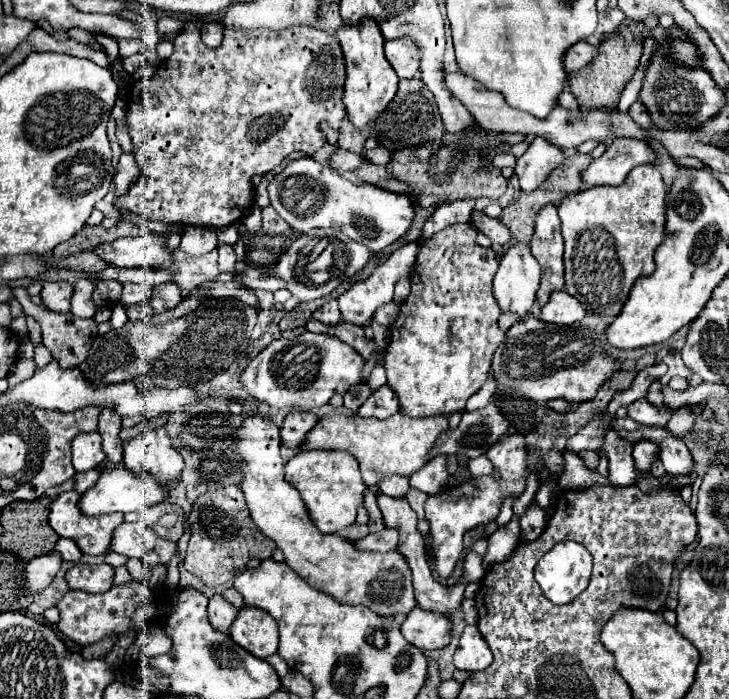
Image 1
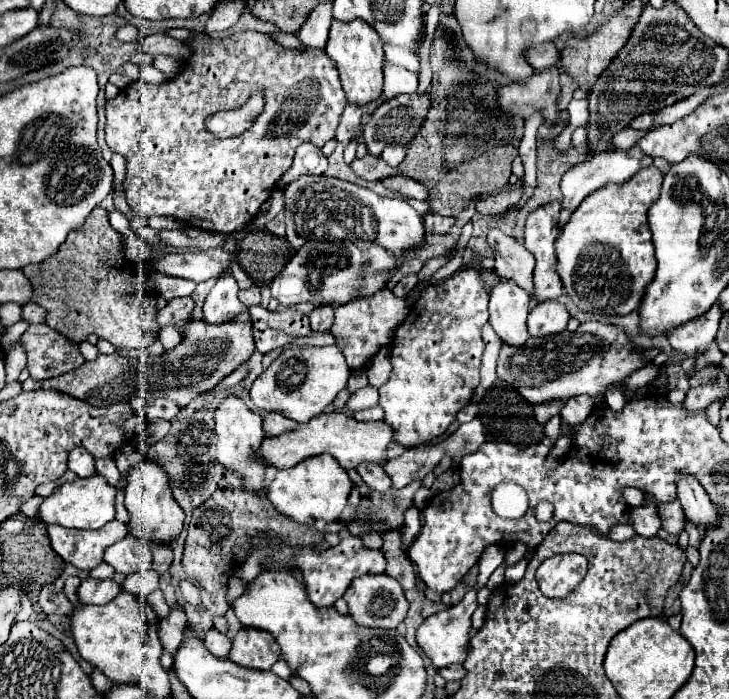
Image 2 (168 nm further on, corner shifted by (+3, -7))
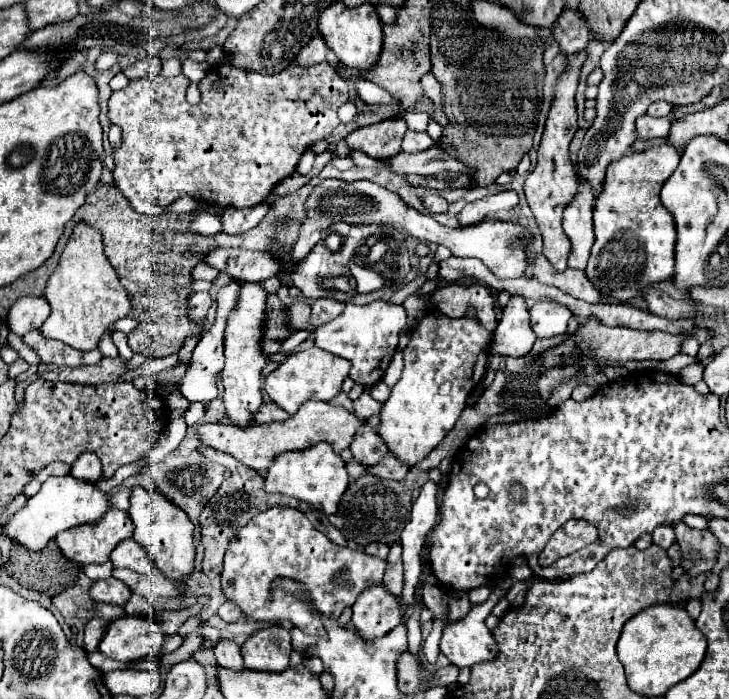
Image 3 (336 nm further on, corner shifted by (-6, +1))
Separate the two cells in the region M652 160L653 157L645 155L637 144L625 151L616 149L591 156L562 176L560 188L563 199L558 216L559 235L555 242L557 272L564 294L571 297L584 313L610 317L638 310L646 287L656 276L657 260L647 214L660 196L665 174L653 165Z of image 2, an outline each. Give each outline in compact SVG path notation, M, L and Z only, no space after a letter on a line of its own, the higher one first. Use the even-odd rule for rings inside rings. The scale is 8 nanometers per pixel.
M634 145L630 149L623 151L622 149L616 149L616 151L610 150L605 152L605 154L596 154L587 158L587 161L580 163L580 165L575 165L569 171L566 171L562 176L560 183L560 188L562 191L563 199L561 201L561 210L558 216L558 230L559 232L564 229L567 221L570 220L572 213L576 211L580 203L584 201L585 197L588 197L593 191L597 191L600 187L605 187L606 184L615 183L622 185L626 183L631 177L638 171L645 169L645 167L650 167L653 164L653 157L645 155L641 151L640 147Z
M652 164L622 185L600 187L585 197L559 232L555 242L557 272L564 294L584 313L610 317L638 310L646 287L656 276L657 260L647 214L660 196L664 176Z

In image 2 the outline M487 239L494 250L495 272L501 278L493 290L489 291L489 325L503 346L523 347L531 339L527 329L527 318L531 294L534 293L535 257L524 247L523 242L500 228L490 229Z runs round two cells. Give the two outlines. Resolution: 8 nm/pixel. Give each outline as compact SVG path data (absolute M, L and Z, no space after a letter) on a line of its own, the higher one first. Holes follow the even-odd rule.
M492 228L488 243L493 248L495 272L500 278L514 281L526 293L534 293L533 273L535 257L524 247L523 242L508 235L502 229Z
M505 278L489 291L489 325L503 346L523 347L531 339L527 329L531 299L531 294Z

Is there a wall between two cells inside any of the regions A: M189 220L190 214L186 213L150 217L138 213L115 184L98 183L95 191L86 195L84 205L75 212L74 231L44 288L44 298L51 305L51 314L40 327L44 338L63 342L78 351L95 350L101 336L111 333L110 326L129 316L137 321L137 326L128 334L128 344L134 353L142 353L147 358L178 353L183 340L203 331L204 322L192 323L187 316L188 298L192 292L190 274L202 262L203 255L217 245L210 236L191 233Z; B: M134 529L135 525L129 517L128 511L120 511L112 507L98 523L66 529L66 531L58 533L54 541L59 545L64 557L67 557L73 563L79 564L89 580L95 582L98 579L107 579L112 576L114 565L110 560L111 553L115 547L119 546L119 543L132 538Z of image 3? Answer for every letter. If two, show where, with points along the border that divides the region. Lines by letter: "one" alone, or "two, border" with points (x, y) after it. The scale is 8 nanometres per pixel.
A: two, border (76, 223), (86, 222), (101, 235), (104, 255), (130, 302), (128, 315)
B: two, border (109, 560), (101, 563), (89, 563), (81, 567)

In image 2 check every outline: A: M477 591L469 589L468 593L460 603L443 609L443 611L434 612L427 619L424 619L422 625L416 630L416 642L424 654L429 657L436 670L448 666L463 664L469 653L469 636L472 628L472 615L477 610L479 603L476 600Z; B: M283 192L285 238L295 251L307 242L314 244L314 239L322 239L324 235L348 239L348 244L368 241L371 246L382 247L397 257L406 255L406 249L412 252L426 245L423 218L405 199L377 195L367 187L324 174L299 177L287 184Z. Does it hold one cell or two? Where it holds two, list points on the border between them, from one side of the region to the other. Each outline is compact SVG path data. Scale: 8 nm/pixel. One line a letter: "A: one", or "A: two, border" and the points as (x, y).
A: one
B: one

